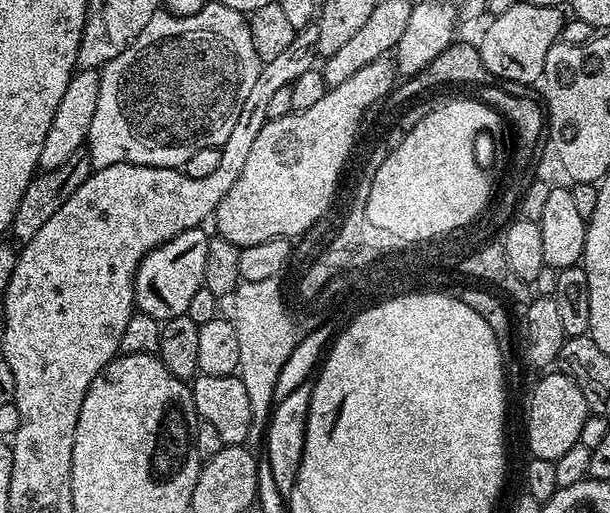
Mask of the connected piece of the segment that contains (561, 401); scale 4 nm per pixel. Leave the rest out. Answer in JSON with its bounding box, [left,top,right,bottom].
[526,370,592,461]

